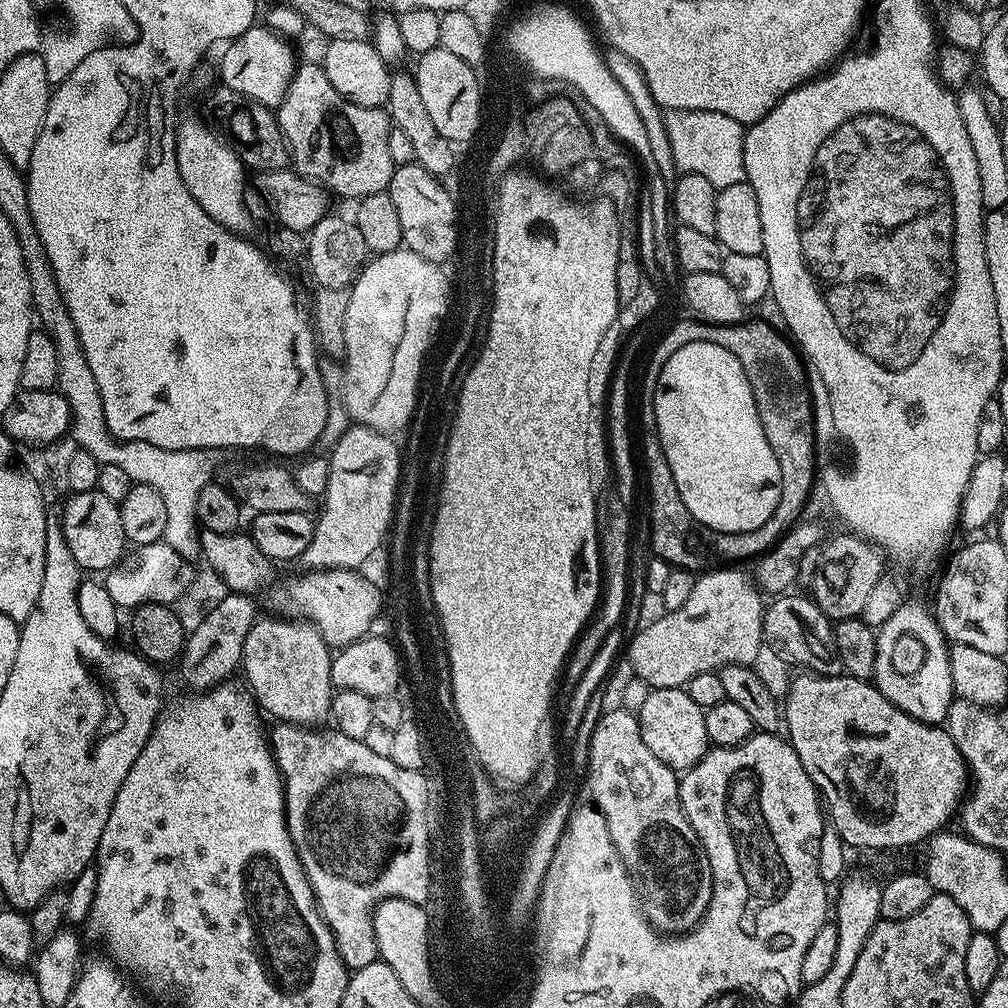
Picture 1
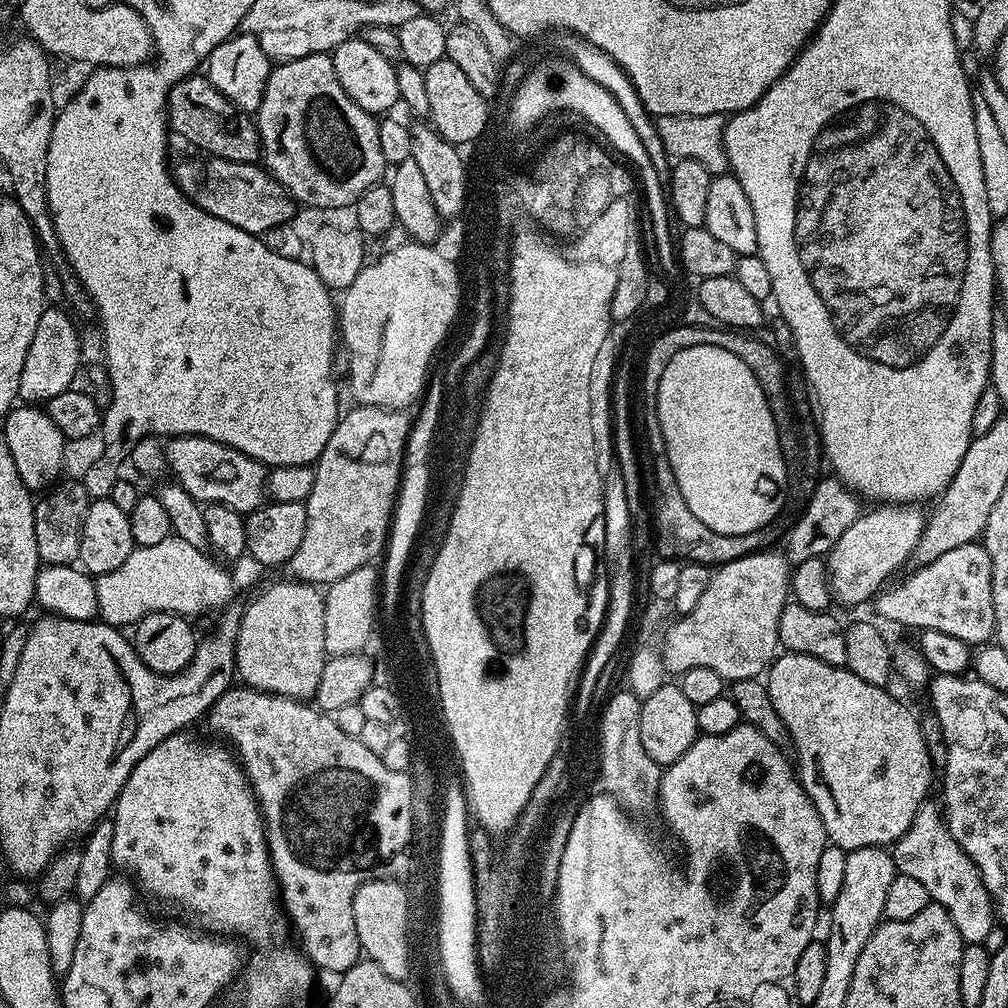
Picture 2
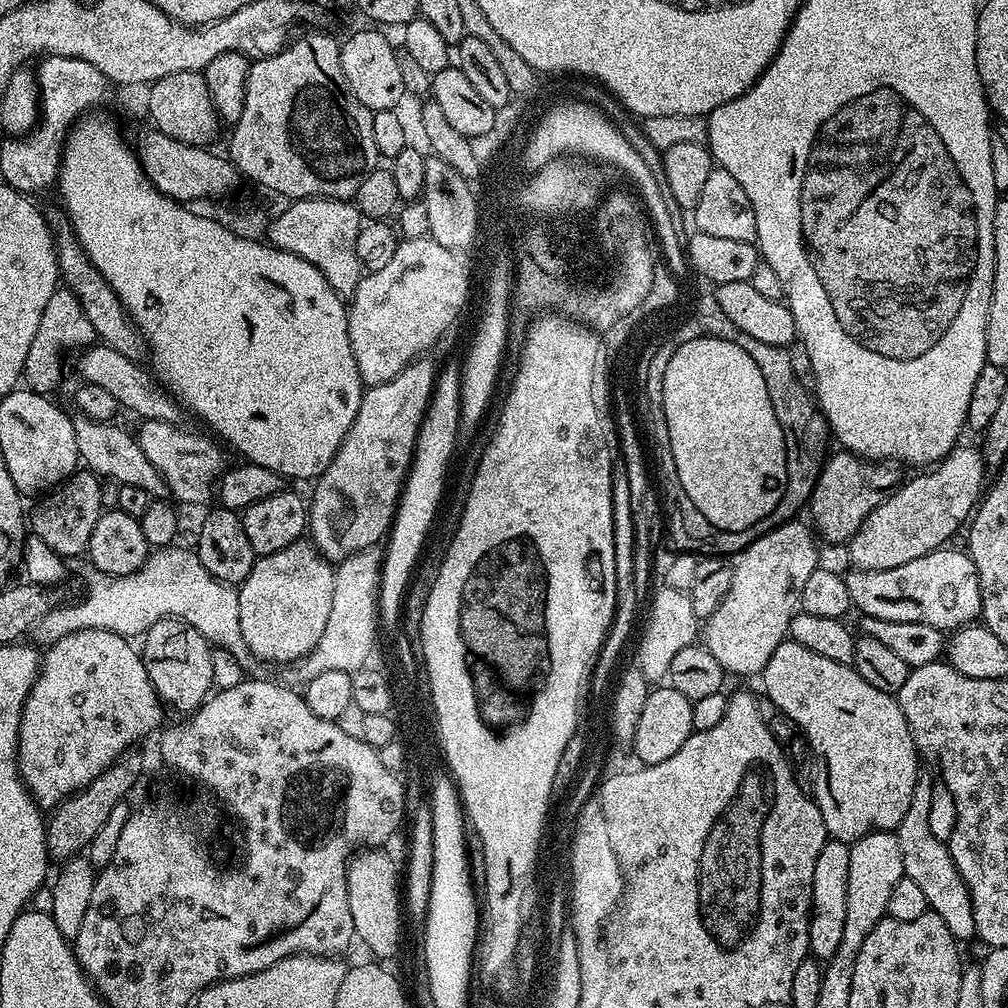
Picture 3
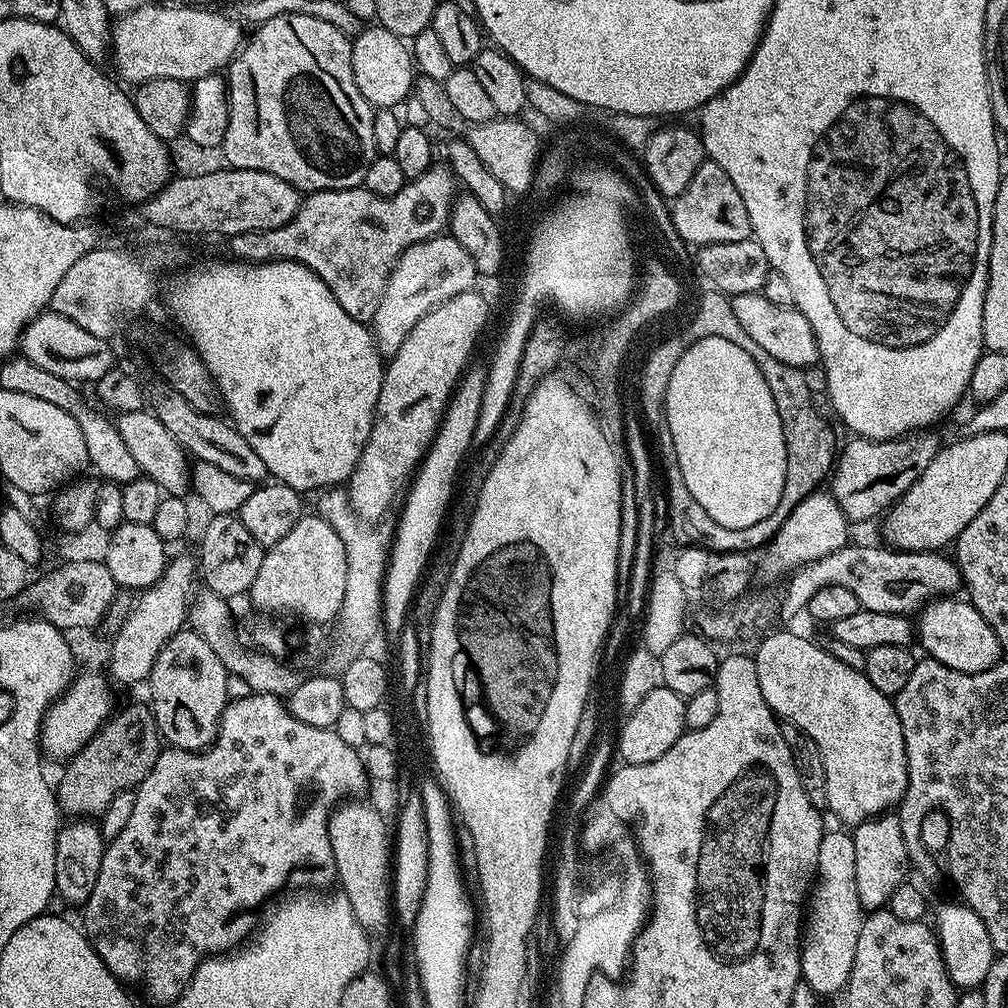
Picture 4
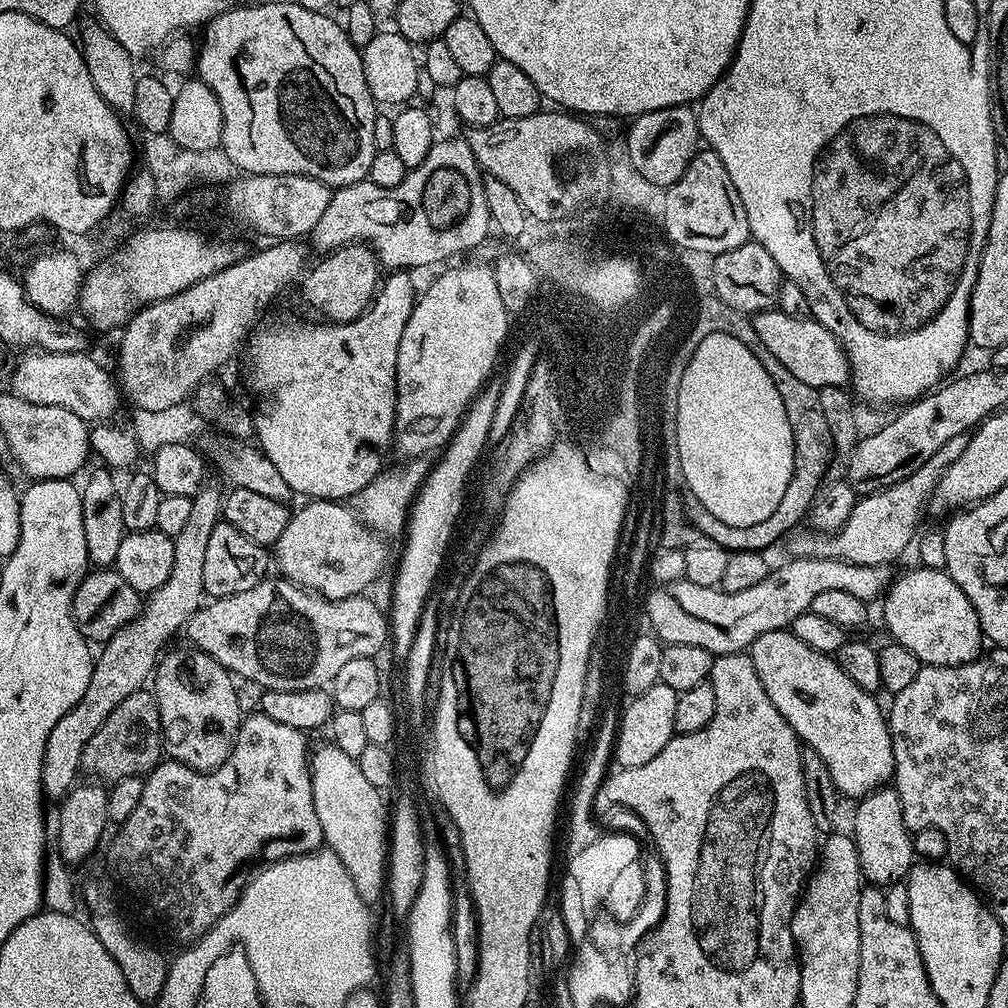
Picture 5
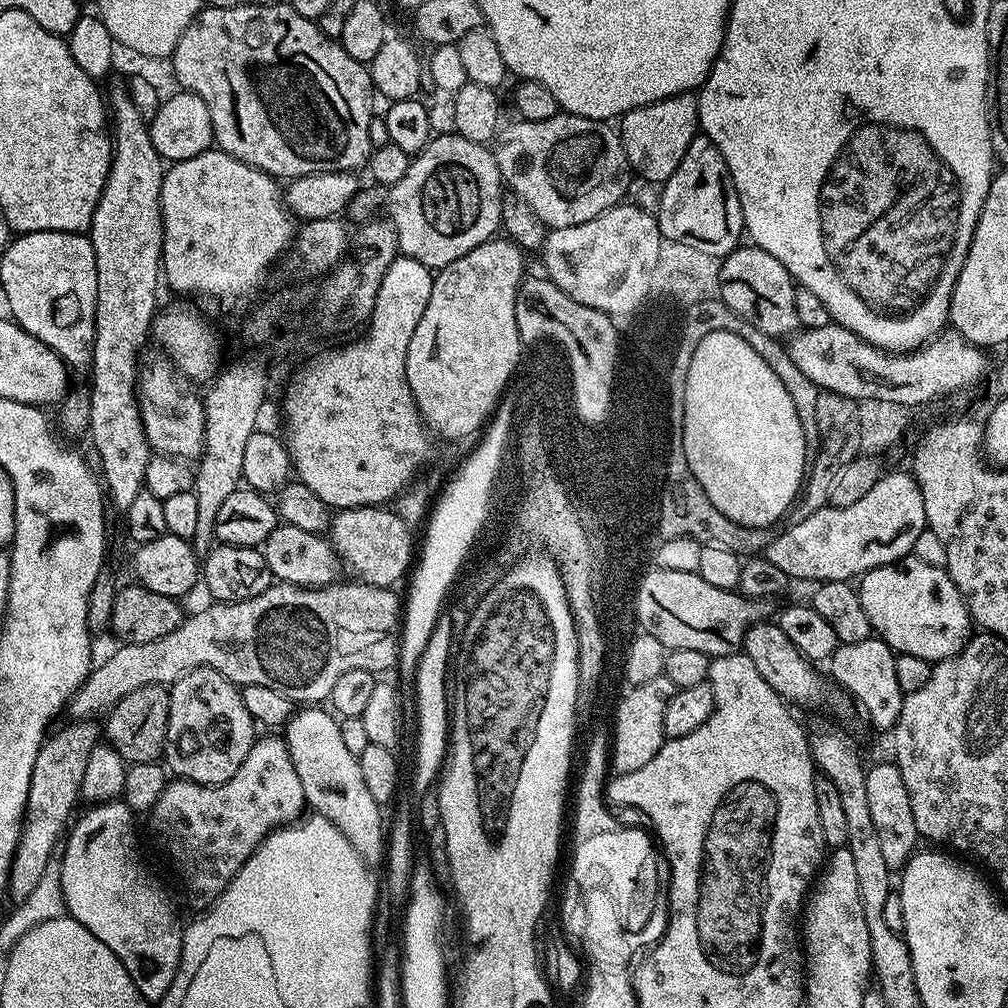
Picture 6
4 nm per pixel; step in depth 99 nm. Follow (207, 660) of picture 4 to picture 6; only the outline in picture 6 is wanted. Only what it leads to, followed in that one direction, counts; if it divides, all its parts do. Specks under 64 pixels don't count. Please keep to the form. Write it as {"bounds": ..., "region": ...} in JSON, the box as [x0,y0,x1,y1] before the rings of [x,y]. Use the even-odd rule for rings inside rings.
{"bounds":[163,668,258,784],"region":[[[195,668],[170,685],[170,714],[168,715],[168,739],[164,742],[163,759],[167,767],[182,780],[195,784],[221,784],[230,778],[246,762],[252,743],[258,738],[258,725],[250,718],[250,710],[240,697],[240,688],[213,668]]]}

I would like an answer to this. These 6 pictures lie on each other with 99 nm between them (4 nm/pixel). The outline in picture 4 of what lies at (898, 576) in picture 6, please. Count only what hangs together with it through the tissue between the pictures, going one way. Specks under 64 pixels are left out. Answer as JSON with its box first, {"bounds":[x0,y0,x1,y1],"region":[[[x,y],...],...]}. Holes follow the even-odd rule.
{"bounds":[918,598,1002,672],"region":[[[937,598],[928,601],[919,609],[920,624],[918,620],[918,644],[925,648],[931,659],[950,666],[950,670],[959,672],[981,672],[990,670],[995,664],[1001,663],[1002,653],[1000,643],[990,630],[986,618],[978,614],[978,610],[967,599]]]}

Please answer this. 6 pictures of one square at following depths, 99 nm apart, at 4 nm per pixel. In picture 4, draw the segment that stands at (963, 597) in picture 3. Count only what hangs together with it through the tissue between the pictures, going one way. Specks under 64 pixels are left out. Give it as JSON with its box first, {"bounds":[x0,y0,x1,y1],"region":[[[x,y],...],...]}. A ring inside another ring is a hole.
{"bounds":[780,542,962,616],"region":[[[849,542],[845,548],[834,550],[834,554],[826,554],[826,558],[818,558],[809,564],[803,564],[787,577],[784,584],[784,593],[780,596],[780,612],[784,616],[796,616],[807,609],[810,598],[822,590],[822,586],[843,586],[844,589],[854,593],[861,608],[878,610],[879,612],[899,612],[912,614],[924,607],[930,600],[948,598],[961,591],[962,581],[960,570],[955,559],[948,560],[939,551],[934,552],[902,552],[891,546],[884,548],[871,548],[868,544]]]}

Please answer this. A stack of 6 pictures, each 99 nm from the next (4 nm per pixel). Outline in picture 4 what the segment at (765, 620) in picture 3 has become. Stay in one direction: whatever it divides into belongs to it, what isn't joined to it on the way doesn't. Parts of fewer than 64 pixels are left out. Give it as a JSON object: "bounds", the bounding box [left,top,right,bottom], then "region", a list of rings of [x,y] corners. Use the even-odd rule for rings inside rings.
{"bounds":[767,491,849,574],"region":[[[814,491],[802,502],[798,502],[794,510],[790,510],[790,518],[782,522],[782,530],[778,530],[772,543],[767,545],[768,564],[776,572],[791,574],[803,564],[826,558],[826,554],[834,554],[834,550],[845,548],[849,544],[848,527],[848,515],[840,509],[831,491]]]}

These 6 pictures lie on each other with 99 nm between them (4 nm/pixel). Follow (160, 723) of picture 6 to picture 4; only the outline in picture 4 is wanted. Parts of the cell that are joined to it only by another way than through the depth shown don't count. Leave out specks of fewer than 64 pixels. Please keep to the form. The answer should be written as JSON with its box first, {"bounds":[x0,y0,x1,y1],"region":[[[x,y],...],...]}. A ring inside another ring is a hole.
{"bounds":[55,704,162,818],"region":[[[128,704],[109,717],[90,742],[63,765],[60,785],[55,785],[56,803],[68,818],[100,818],[118,794],[135,790],[158,762],[162,750],[160,728],[151,707]]]}

